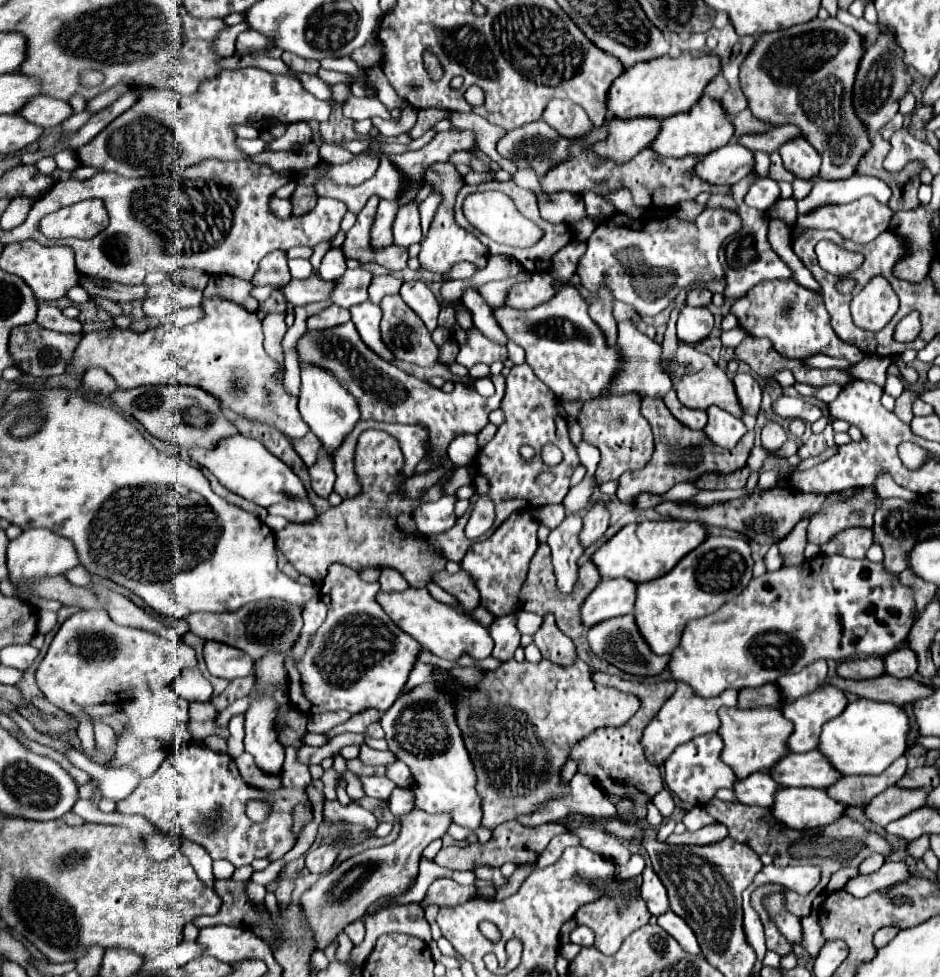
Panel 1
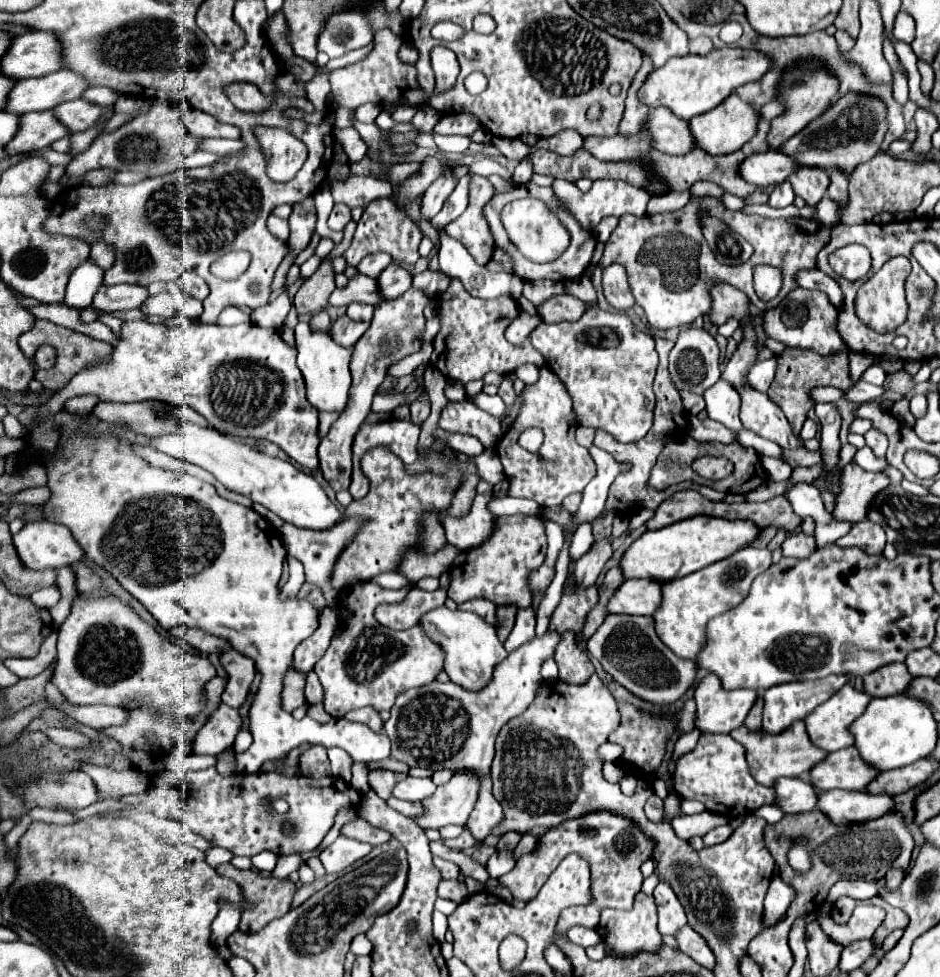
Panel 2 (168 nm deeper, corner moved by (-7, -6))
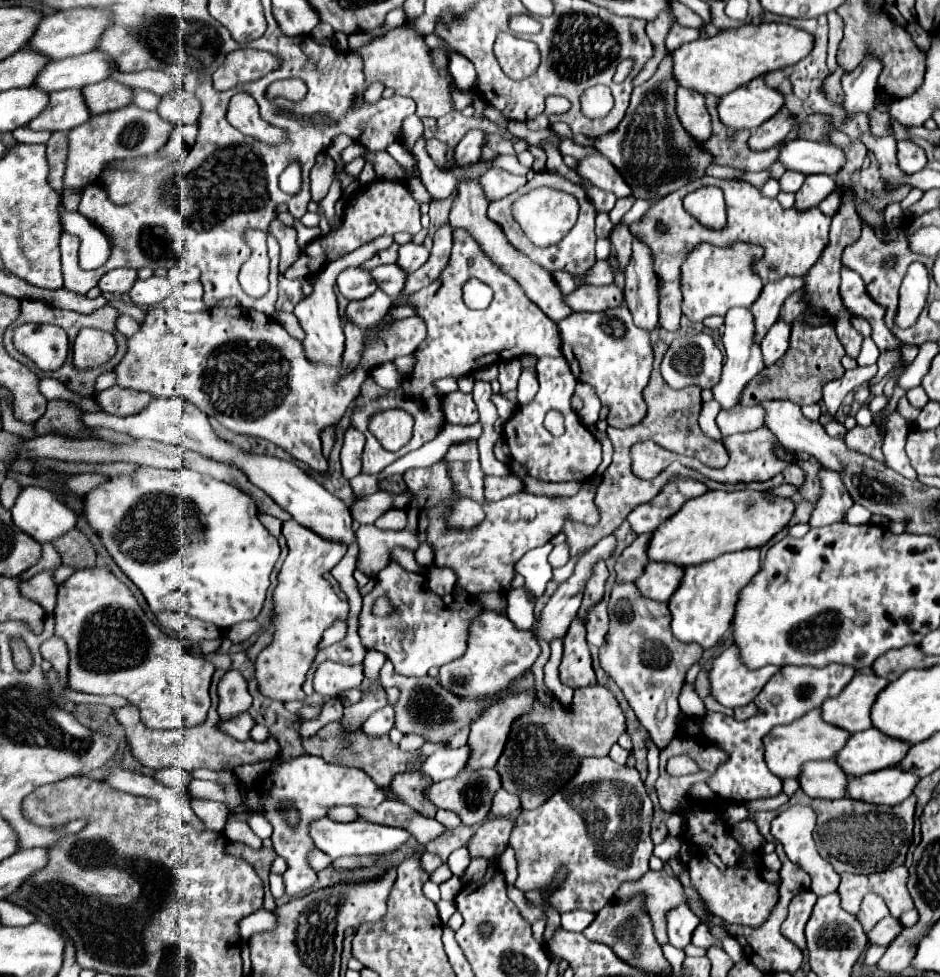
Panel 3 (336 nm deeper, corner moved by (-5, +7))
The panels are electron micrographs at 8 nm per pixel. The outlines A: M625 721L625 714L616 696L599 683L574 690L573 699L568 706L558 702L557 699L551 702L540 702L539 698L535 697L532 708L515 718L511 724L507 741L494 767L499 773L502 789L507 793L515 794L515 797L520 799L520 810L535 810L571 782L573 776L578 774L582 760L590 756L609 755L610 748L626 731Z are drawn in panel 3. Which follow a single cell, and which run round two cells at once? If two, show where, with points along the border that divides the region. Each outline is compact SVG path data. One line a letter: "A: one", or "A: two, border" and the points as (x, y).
A: one

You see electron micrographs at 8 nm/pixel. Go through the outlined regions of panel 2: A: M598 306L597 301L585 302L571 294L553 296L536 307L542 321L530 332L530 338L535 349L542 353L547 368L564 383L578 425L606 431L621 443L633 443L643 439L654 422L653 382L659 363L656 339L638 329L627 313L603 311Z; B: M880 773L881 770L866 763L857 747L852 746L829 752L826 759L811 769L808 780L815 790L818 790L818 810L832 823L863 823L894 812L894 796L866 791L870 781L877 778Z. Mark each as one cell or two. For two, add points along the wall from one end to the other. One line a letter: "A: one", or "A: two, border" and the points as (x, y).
A: two, border (597, 307), (593, 305), (577, 320), (573, 321), (550, 323), (542, 320)
B: two, border (865, 790), (829, 789), (818, 792)

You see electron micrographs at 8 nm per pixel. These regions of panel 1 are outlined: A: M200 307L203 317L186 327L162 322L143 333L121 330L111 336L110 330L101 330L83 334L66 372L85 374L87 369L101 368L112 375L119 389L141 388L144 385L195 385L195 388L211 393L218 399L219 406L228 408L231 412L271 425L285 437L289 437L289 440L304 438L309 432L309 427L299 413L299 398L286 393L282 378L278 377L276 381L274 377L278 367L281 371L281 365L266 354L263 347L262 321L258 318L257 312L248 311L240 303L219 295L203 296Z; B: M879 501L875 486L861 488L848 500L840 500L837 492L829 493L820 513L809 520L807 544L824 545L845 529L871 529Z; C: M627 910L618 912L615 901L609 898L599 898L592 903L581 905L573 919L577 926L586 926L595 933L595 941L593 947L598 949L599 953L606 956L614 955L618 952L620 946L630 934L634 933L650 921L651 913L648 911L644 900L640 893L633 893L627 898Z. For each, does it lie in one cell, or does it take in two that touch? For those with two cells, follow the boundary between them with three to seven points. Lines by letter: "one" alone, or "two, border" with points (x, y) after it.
A: one
B: one
C: one

